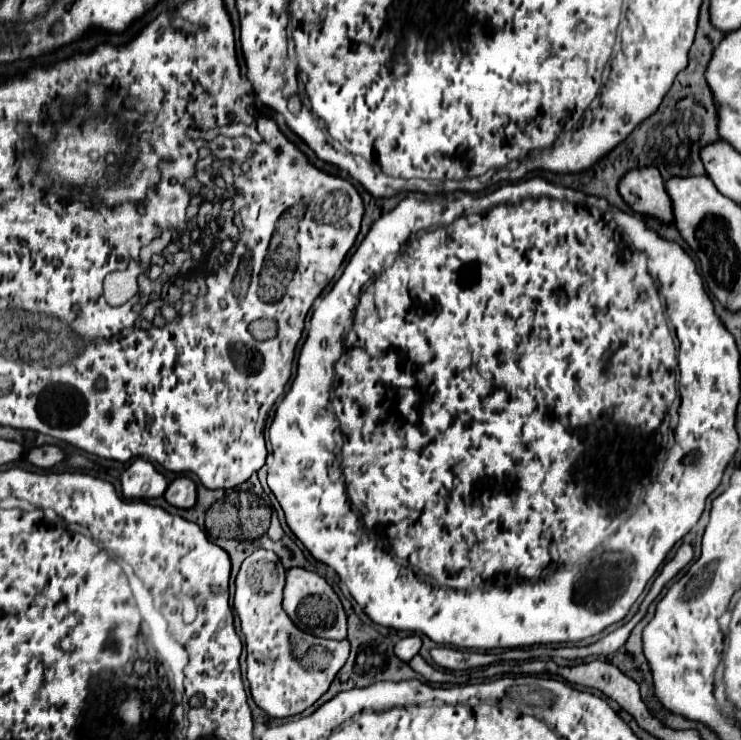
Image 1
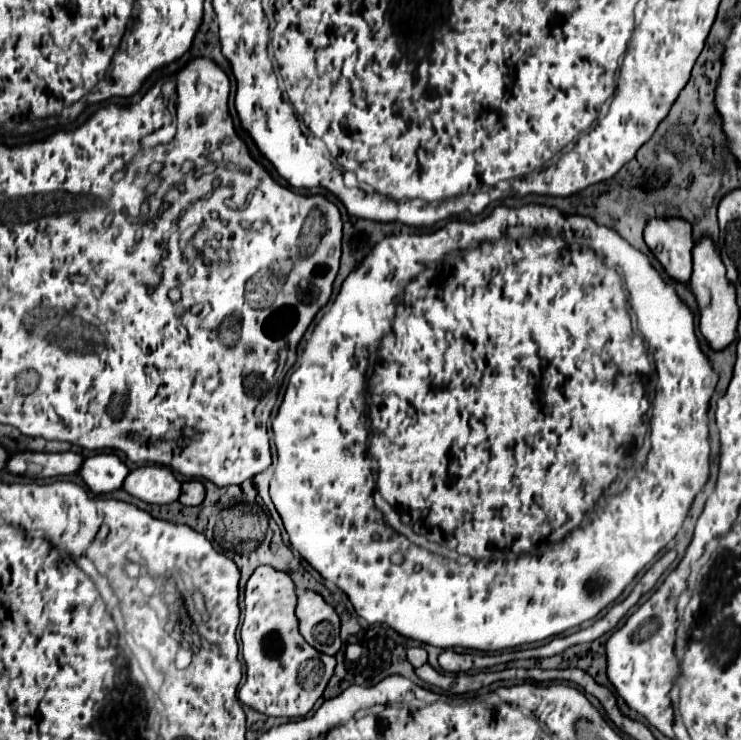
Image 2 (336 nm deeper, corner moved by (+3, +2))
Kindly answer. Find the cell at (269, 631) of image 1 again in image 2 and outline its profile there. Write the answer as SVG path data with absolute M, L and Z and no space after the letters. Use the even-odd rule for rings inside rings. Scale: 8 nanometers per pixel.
M268 565L258 567L246 583L244 603L246 603L246 615L242 623L242 643L244 643L244 661L246 661L246 681L238 691L240 701L264 715L304 717L326 689L334 673L334 665L336 665L334 657L320 655L298 633L298 619L294 615L296 589L290 575L286 575L284 571L276 571L274 567L268 567Z

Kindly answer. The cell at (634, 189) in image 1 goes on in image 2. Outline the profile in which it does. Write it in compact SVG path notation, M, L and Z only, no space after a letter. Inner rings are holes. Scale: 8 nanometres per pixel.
M652 219L644 231L646 245L664 271L688 285L692 275L692 227L684 219Z

